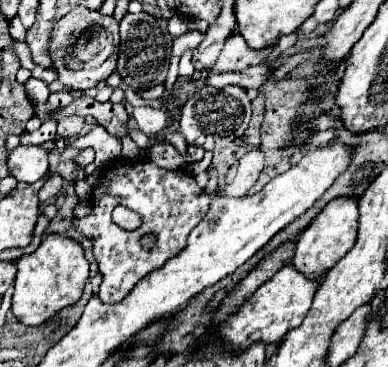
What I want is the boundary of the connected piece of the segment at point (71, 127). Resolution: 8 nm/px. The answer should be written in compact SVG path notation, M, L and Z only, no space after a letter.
M77 115L67 117L67 119L59 121L59 125L57 125L57 135L65 137L65 139L75 137L75 135L79 135L79 133L81 133L83 125L85 125L85 119L83 119L83 117L77 117Z

